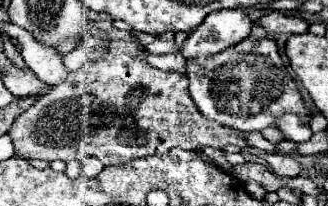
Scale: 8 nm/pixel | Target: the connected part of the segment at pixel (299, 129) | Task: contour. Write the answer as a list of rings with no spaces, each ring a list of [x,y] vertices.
[[[294,114],[284,116],[284,118],[280,120],[278,128],[282,130],[284,138],[294,140],[294,142],[306,142],[306,140],[310,140],[310,138],[312,138],[312,130],[310,130],[310,126],[302,124],[302,122],[300,122],[300,118],[298,118],[298,116],[294,116]]]

